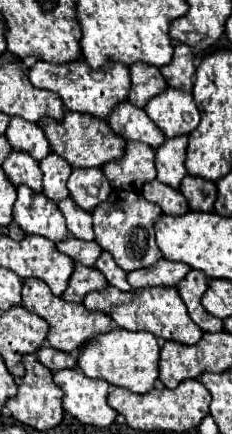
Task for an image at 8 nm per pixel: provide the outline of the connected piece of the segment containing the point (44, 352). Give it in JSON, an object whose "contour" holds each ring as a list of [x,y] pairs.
{"contour":[[[44,346],[42,350],[38,350],[36,356],[52,372],[58,372],[58,370],[64,370],[64,368],[76,368],[76,354],[60,352],[60,350],[50,348],[50,346]]]}

